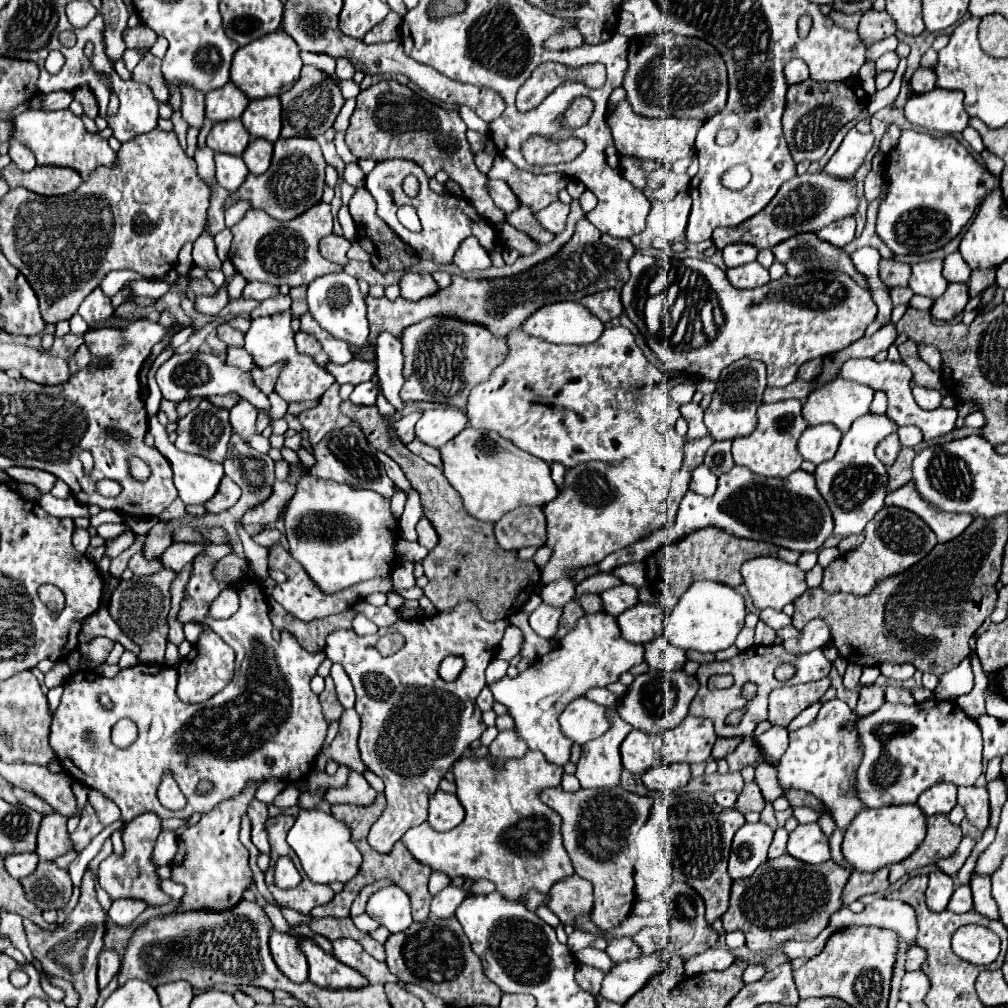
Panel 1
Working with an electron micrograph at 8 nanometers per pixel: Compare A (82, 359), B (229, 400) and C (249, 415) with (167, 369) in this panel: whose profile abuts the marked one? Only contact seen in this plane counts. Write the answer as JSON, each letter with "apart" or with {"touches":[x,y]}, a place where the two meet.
{"A":"apart","B":{"touches":[226,393]},"C":{"touches":[250,403]}}

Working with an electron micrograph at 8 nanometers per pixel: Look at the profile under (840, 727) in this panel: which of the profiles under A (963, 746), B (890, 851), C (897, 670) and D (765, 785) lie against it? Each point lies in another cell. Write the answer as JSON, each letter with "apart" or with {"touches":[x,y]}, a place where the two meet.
{"A":{"touches":[859,764]},"B":{"touches":[853,818]},"C":"apart","D":{"touches":[777,780]}}

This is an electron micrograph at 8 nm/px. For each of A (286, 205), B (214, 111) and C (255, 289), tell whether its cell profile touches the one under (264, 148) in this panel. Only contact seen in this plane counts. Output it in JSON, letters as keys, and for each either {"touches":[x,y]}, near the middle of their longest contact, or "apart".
{"A":{"touches":[269,164]},"B":"apart","C":"apart"}

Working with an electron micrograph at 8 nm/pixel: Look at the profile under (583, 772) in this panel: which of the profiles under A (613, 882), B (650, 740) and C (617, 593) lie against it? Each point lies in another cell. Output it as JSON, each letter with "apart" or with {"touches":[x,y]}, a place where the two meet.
{"A":{"touches":[600,788]},"B":{"touches":[619,749]},"C":"apart"}

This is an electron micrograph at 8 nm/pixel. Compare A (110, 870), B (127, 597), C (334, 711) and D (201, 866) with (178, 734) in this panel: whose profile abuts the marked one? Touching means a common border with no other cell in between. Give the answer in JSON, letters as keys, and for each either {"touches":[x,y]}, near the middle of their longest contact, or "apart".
{"A":{"touches":[143,813]},"B":{"touches":[150,663]},"C":{"touches":[322,711]},"D":{"touches":[231,797]}}

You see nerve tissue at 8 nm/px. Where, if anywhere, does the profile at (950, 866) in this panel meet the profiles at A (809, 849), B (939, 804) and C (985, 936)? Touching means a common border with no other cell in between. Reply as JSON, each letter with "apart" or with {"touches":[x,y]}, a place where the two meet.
{"A":"apart","B":"apart","C":"apart"}

